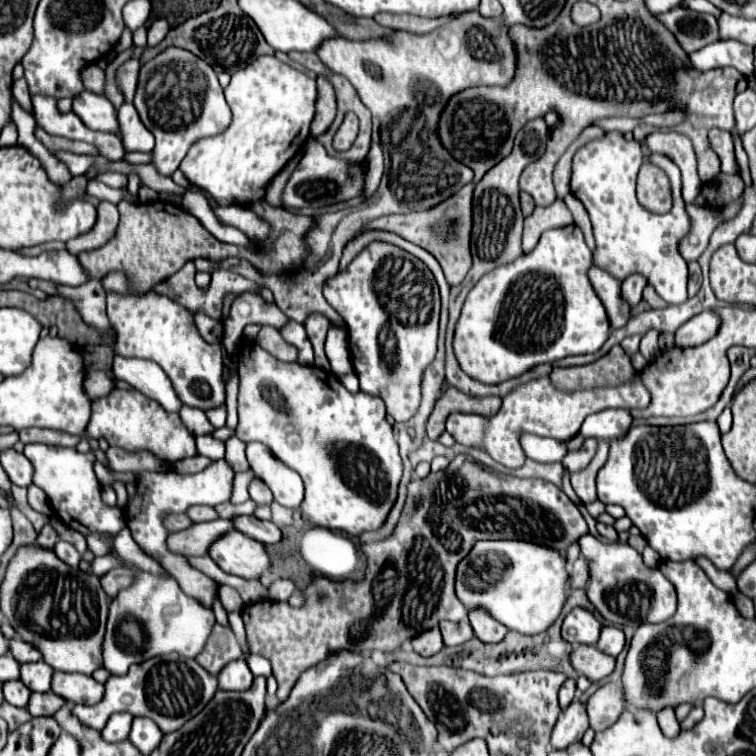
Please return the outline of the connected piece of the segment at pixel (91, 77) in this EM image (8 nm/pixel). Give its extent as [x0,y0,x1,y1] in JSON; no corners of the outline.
[82,65,104,95]

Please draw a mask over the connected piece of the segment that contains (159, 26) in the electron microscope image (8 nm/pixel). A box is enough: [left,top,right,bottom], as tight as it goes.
[148,19,168,47]

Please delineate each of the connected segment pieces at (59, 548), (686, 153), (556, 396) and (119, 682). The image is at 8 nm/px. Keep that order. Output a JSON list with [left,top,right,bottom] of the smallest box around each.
[[54,541,80,567],[642,131,698,203],[446,373,650,469],[72,653,218,733]]

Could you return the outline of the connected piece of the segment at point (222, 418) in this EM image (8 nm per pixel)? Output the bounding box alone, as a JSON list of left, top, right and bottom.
[206,405,226,429]

